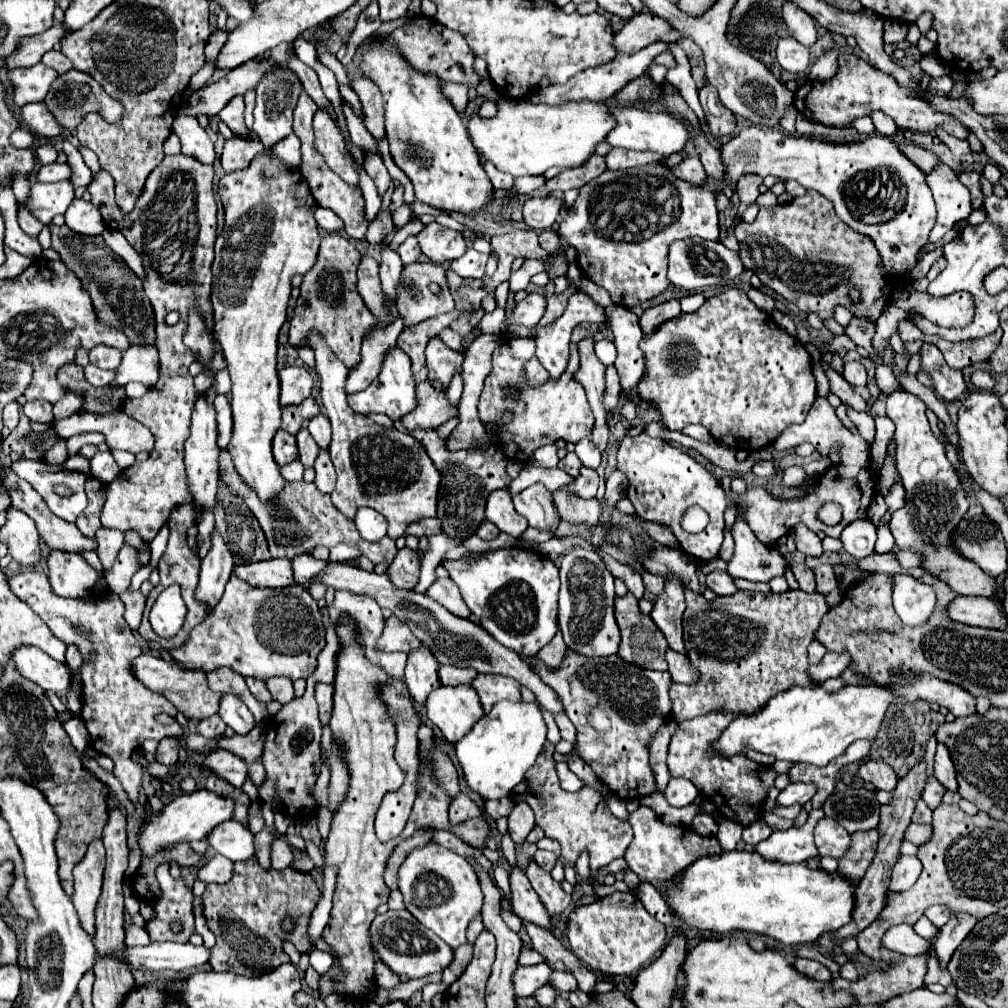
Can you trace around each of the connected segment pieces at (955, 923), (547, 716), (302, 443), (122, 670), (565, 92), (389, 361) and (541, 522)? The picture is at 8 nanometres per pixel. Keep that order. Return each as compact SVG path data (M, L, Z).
M959 913L957 917L953 917L947 925L941 927L941 933L935 939L933 951L939 959L939 969L945 969L953 951L961 945L961 941L971 933L971 929L975 927L977 919L967 915L967 913Z
M541 707L541 711L543 711L543 718L548 728L547 740L556 745L561 740L561 735L554 721L554 717L551 713L545 711L543 707Z
M301 429L297 433L297 445L299 445L299 461L303 463L305 469L311 469L315 465L315 459L319 455L319 447L317 443L311 439L307 429Z
M21 571L15 577L9 577L11 591L25 601L51 629L57 639L61 639L65 645L75 643L83 655L83 663L95 653L95 659L87 665L83 665L83 709L81 719L87 725L91 747L115 761L113 775L121 781L125 793L135 803L137 817L145 817L145 809L137 803L139 795L139 783L143 769L137 767L137 763L131 761L131 753L141 747L147 739L163 739L163 737L179 737L185 741L187 749L191 751L203 751L221 749L215 739L205 739L199 735L187 735L185 729L179 723L173 725L159 725L155 721L157 713L169 711L173 707L165 697L159 693L149 691L143 687L131 673L131 661L141 655L141 647L137 639L133 637L129 625L123 619L123 601L119 595L107 595L107 597L85 597L85 599L63 599L57 597L49 585L47 575L39 571Z
M653 43L633 55L621 55L615 57L611 63L593 67L593 69L585 69L577 75L573 75L565 85L549 85L545 89L539 89L537 93L533 93L529 97L529 101L533 103L545 103L545 105L563 105L569 101L607 101L609 97L613 97L625 83L629 83L631 79L639 77L641 73L645 73L645 69L651 65L653 57L659 53L669 51L669 43Z
M399 347L389 349L389 353L385 353L385 357L383 357L381 373L377 375L377 379L365 391L359 391L357 395L349 395L347 401L357 413L363 413L363 415L383 413L383 415L391 417L393 421L397 421L399 417L403 417L411 409L415 409L415 383L413 383L411 361L409 361L407 353L401 351Z
M531 485L513 497L515 511L529 521L529 527L555 531L561 523L551 493L543 485Z

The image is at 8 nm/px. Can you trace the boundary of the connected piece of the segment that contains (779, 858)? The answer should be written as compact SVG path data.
M813 809L803 827L775 831L769 835L769 839L757 843L755 851L765 861L777 863L801 863L809 857L817 857L817 849L813 845L813 829L819 819L823 819L823 811Z

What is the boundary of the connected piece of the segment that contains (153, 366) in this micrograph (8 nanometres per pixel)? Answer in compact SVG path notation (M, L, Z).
M131 345L123 353L123 361L117 369L117 379L113 385L125 385L129 381L139 381L153 387L159 379L159 357L153 345Z

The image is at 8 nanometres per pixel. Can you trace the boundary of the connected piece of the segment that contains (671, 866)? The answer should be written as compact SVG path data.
M639 807L637 811L633 811L629 817L629 823L635 831L635 837L625 853L625 861L629 869L639 875L641 881L645 879L647 881L669 881L675 873L689 867L695 859L723 851L717 837L703 837L693 827L687 827L687 825L683 827L667 825L649 807Z

